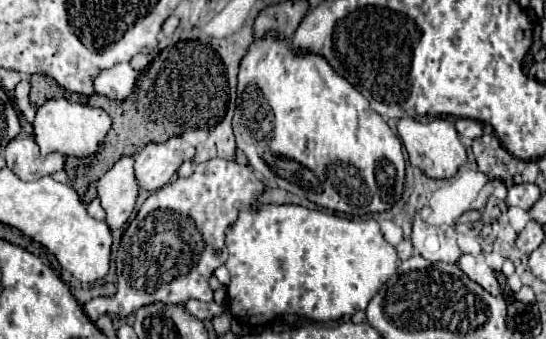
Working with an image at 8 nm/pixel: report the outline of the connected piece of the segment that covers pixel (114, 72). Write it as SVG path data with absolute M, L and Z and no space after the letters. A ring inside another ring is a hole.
M122 62L122 64L102 70L98 76L94 76L94 90L108 98L124 100L132 92L136 76L138 74L132 70L132 66Z

